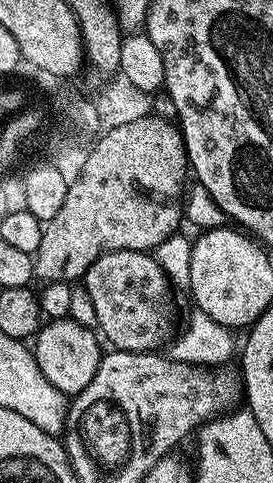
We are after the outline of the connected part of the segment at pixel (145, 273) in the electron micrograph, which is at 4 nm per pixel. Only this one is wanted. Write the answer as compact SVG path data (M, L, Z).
M141 249L102 253L88 267L84 288L92 295L92 304L96 307L97 328L114 349L145 353L159 348L166 325L166 308L170 305L168 291L172 287L157 256Z

